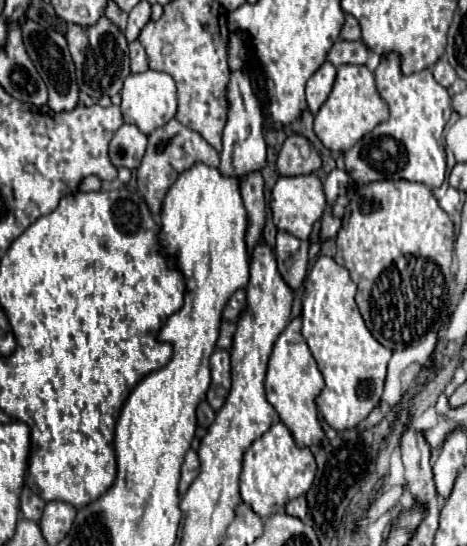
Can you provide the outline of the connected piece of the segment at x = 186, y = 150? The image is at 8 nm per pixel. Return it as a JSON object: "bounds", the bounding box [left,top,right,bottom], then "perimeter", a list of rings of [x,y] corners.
{"bounds":[138,119,220,217],"perimeter":[[[176,119],[168,121],[164,127],[158,127],[154,133],[148,135],[146,155],[138,167],[138,191],[146,199],[146,205],[154,217],[158,217],[158,213],[160,213],[160,205],[162,205],[162,199],[164,199],[168,187],[176,181],[176,177],[182,171],[186,171],[188,167],[192,167],[198,161],[202,161],[210,167],[218,167],[220,157],[218,157],[216,149],[210,147],[202,135],[184,127]]]}

